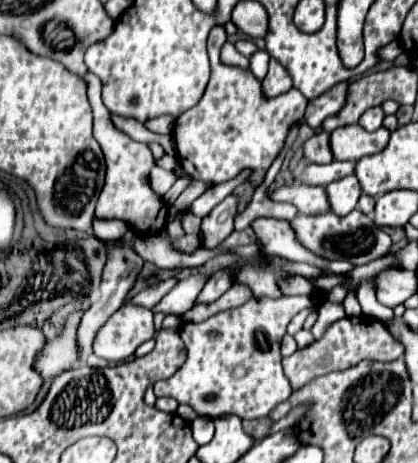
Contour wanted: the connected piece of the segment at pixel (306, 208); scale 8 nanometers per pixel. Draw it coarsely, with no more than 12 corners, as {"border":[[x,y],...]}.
{"border":[[325,185],[279,187],[273,201],[301,215],[331,211]]}

